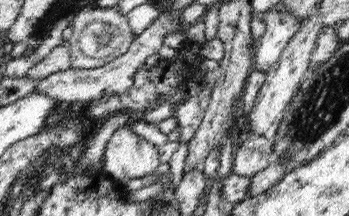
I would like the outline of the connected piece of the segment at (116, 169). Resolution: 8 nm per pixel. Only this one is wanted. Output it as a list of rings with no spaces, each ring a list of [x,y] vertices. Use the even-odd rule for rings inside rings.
[[[130,123],[112,133],[103,155],[105,166],[102,171],[117,183],[155,173],[161,164],[157,145],[139,137]]]

